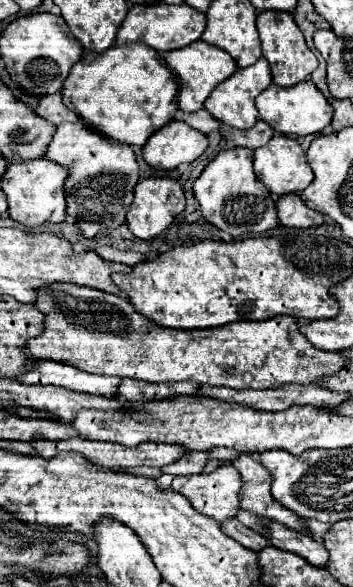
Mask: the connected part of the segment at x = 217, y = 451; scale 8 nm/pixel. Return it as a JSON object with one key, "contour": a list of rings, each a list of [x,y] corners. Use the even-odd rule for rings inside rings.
{"contour":[[[213,447],[208,451],[209,461],[213,459],[220,460],[232,460],[237,456],[240,456],[241,453],[237,452],[234,448],[225,448],[225,447]]]}

